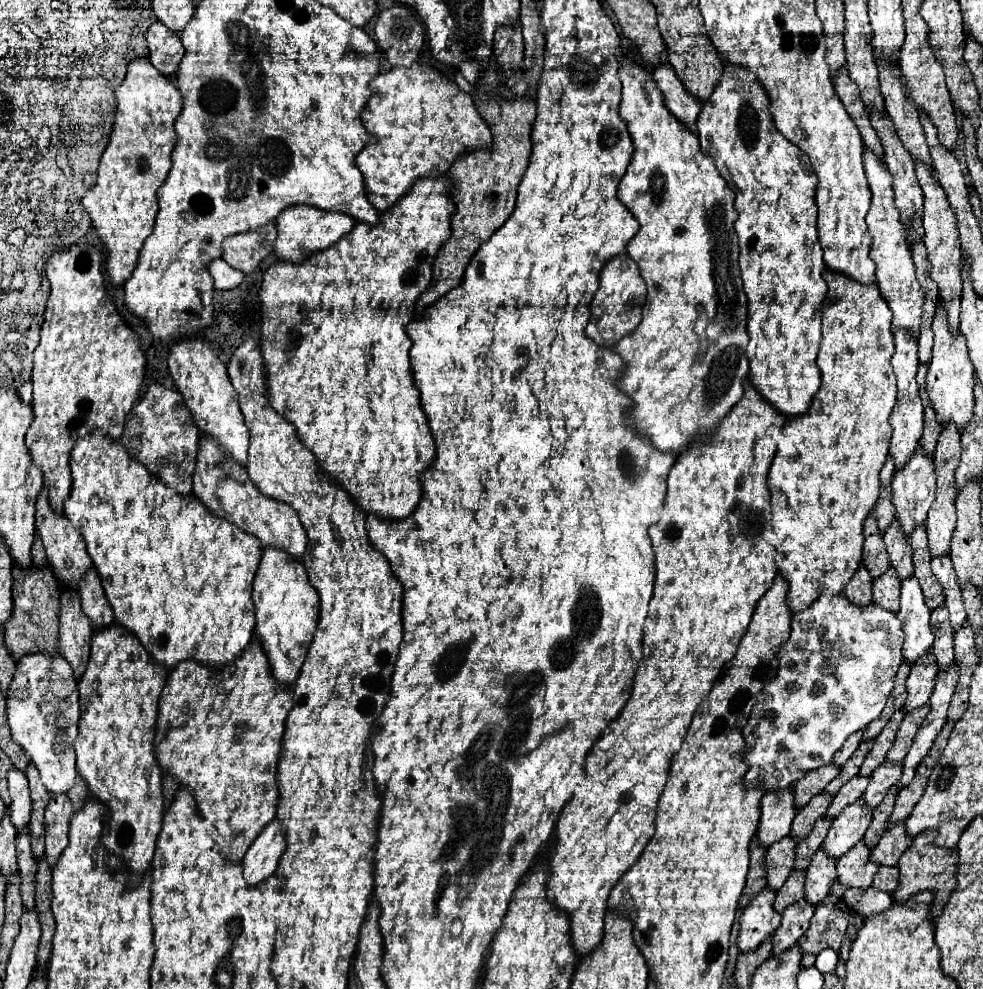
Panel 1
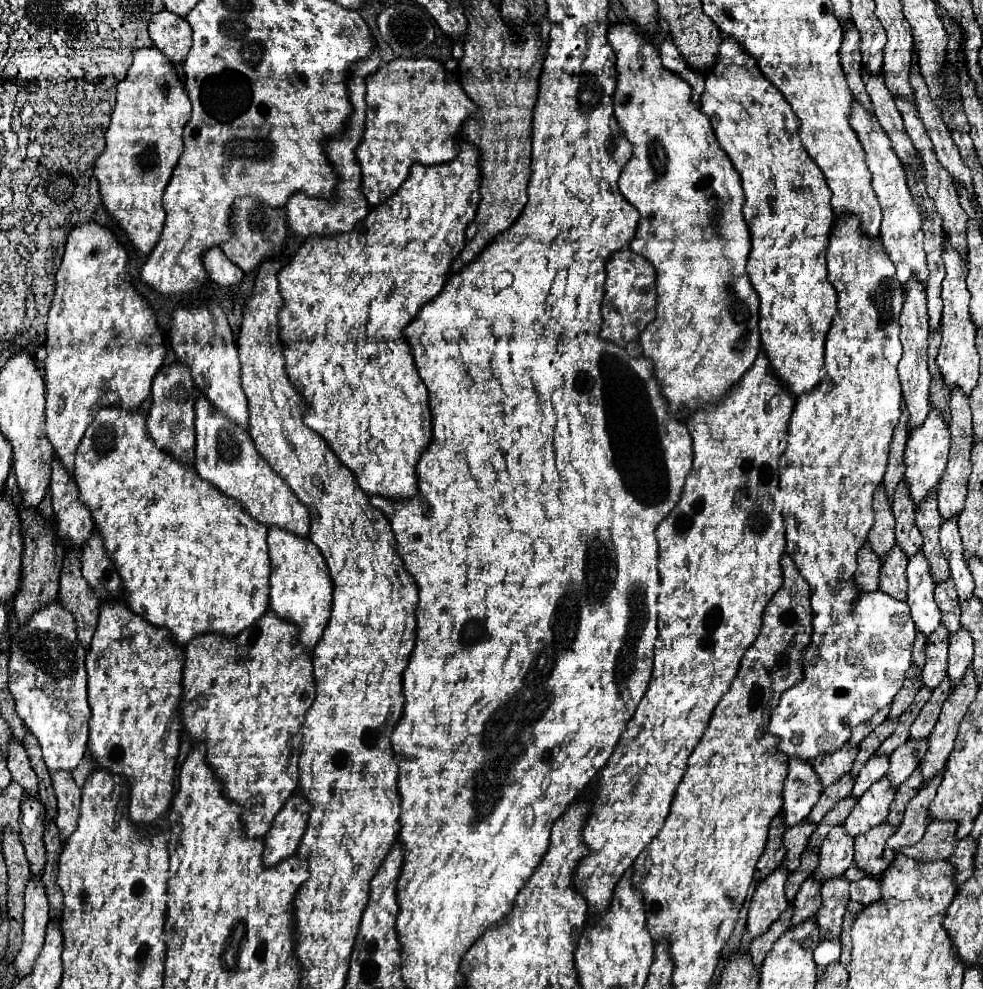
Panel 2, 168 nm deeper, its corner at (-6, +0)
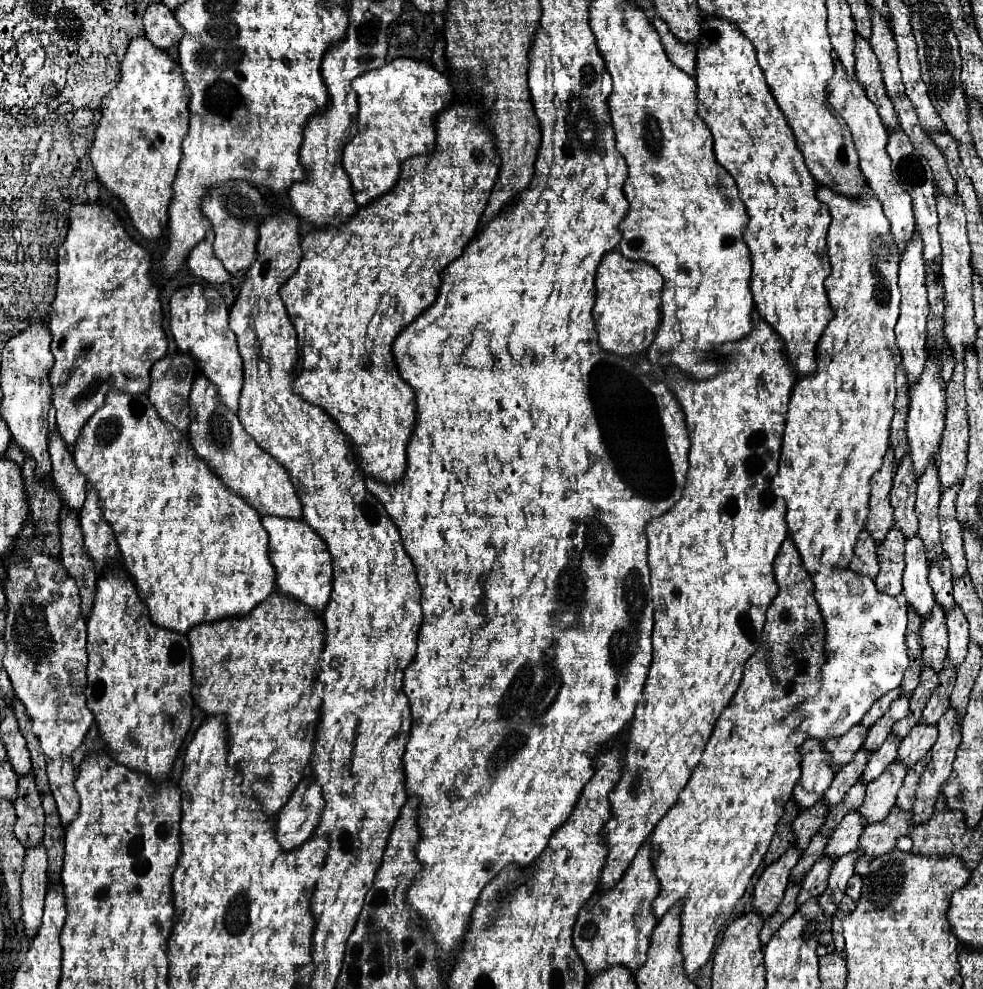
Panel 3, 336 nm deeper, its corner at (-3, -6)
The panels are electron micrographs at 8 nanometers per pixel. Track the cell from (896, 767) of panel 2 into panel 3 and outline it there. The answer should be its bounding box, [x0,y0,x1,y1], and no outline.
[897,722,937,768]

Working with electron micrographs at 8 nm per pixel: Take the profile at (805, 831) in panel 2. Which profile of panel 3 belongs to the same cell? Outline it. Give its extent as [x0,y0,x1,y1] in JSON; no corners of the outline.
[793,802,827,850]

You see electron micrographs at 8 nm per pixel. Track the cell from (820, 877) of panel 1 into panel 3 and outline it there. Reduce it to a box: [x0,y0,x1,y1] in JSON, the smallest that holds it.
[825,810,863,860]

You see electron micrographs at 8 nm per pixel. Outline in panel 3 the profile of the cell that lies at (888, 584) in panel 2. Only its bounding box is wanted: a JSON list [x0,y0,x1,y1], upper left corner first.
[875,528,905,596]

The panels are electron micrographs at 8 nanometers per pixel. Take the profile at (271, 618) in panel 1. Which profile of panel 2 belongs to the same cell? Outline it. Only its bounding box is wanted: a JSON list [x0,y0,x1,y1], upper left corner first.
[268,528,332,650]

